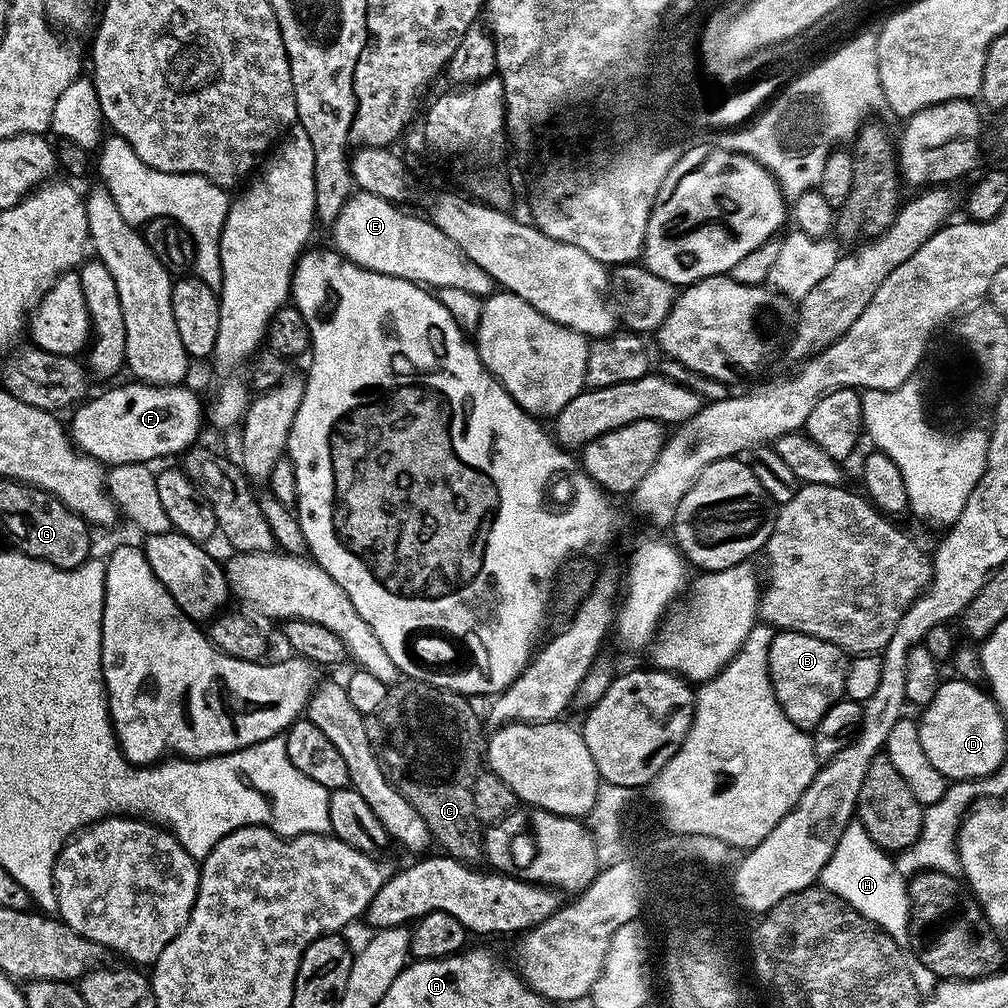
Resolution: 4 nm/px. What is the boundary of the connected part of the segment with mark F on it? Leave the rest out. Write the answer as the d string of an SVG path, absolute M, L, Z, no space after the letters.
M131 383L124 384L121 388L112 388L109 392L102 393L101 396L94 397L93 395L91 399L81 403L71 413L73 416L70 436L80 452L87 453L104 466L148 464L158 459L159 456L172 456L175 452L183 454L197 443L196 435L200 432L200 416L202 420L202 400L200 404L199 398L190 389L184 388L185 386Z

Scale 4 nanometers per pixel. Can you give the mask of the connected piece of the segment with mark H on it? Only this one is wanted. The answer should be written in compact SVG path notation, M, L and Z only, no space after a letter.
M859 822L850 823L842 830L836 849L820 871L819 883L890 934L894 942L901 946L908 944L910 901L906 877L896 869L895 859L874 843Z

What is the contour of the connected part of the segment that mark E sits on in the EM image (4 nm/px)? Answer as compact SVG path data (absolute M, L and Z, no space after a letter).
M353 191L342 206L336 221L330 225L332 240L336 243L333 244L335 251L359 268L365 268L383 276L397 276L403 280L411 280L413 284L431 286L436 290L442 287L458 287L481 298L487 297L493 291L492 277L486 274L486 270L470 262L470 258L466 258L464 251L454 242L450 242L450 238L446 238L446 234L442 234L438 226L434 226L431 220L423 215L411 216L400 208L403 207L397 206L387 198L378 198L369 192Z

